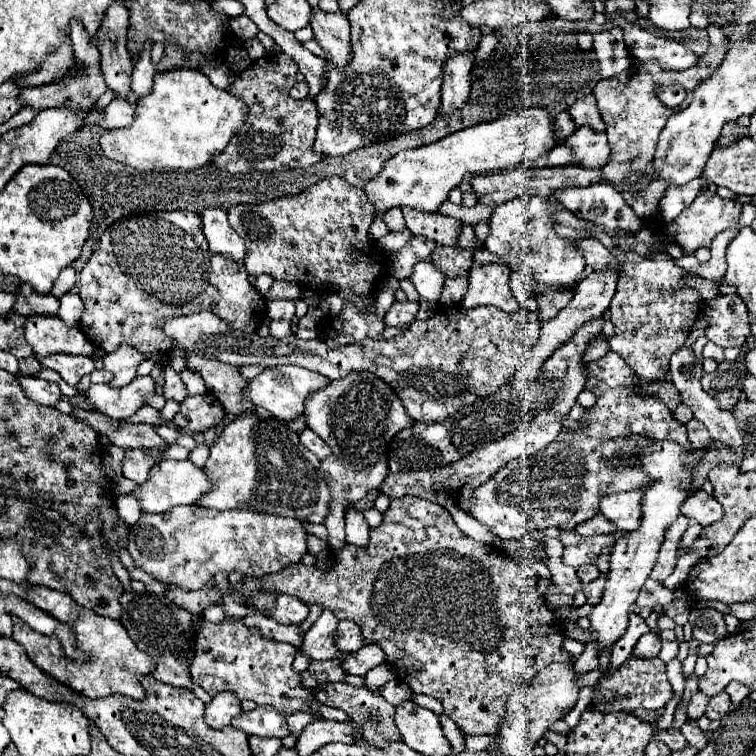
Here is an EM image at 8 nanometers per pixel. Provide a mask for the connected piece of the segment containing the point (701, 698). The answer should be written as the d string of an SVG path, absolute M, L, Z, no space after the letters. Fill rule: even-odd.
M696 692L694 698L690 700L690 706L688 706L688 718L698 720L704 714L706 704L708 704L708 696L704 696L702 692Z

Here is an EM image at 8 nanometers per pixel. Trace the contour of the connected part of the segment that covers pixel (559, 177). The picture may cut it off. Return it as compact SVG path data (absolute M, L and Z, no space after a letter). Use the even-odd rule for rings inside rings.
M516 166L516 168L508 168L504 172L492 172L492 174L484 174L484 176L474 176L470 180L470 184L472 184L472 192L474 192L474 196L476 196L476 200L480 204L498 206L502 202L514 200L516 196L544 196L544 198L550 198L562 188L572 188L572 186L586 188L590 184L606 184L606 180L602 178L600 170L592 170L592 168L578 168L578 166L564 166L564 168Z

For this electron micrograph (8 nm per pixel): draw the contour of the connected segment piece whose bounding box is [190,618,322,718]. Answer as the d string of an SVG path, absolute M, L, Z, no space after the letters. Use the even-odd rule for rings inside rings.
M204 618L198 620L202 620L202 630L196 636L198 654L190 664L192 682L200 684L210 696L228 690L234 692L240 700L254 700L258 706L268 704L284 716L302 710L322 718L306 704L308 700L314 700L314 692L300 686L300 674L296 674L292 668L296 656L296 648L292 644L264 640L256 632L250 632L242 620L224 620L222 624L212 624Z

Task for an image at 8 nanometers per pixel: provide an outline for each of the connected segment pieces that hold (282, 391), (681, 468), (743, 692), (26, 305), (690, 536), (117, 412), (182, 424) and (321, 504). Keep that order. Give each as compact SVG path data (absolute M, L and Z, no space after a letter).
M272 366L266 368L260 376L256 376L250 386L246 388L246 398L250 398L254 402L254 406L262 406L266 408L272 416L280 418L280 420L296 420L298 416L304 414L304 404L306 400L326 388L330 384L330 380L318 372L310 372L306 368L298 368L298 366Z
M630 436L630 438L622 438L622 440L612 440L604 446L604 454L610 456L614 450L618 448L632 448L636 444L644 446L644 456L638 460L644 470L654 476L654 482L650 486L646 486L646 494L644 494L644 502L642 502L642 526L636 532L626 534L624 538L616 540L614 550L612 550L612 560L610 566L612 570L608 572L608 582L606 582L606 590L604 596L600 600L598 606L592 608L592 612L586 616L590 620L590 632L596 634L596 648L598 648L598 656L604 650L610 650L612 644L624 634L624 628L628 626L628 614L630 614L630 606L636 602L636 596L640 592L640 588L644 586L646 578L650 576L650 570L658 558L658 548L664 542L664 530L680 516L680 504L686 500L688 492L684 492L680 486L682 484L690 484L692 482L692 472L696 470L696 466L700 464L702 456L706 450L682 450L676 442L652 442L648 438L640 438L640 436Z
M730 682L728 688L726 688L726 692L730 694L732 704L740 704L740 702L750 694L750 690L744 688L744 684L740 684L740 682Z
M20 284L16 292L16 300L12 310L20 316L34 316L34 314L58 314L58 300L52 294L40 296L32 292L30 284Z
M689 519L688 527L682 536L682 540L680 541L680 548L687 548L691 546L698 536L700 536L700 532L702 531L702 526L694 519Z
M150 376L136 378L132 380L132 384L120 390L114 390L108 384L92 384L92 388L84 392L86 402L94 410L118 420L130 418L144 404L144 398L150 394L154 394L154 380Z
M206 392L198 396L188 396L180 404L180 412L174 416L172 422L180 430L204 432L212 426L218 426L224 420L224 416L224 406L210 392Z
M254 416L236 418L224 426L214 446L210 446L210 456L204 468L208 480L212 480L212 488L196 502L196 506L222 512L248 504L248 508L256 508L258 512L288 516L312 524L322 524L328 514L330 490L322 478L320 460L316 460L306 448L300 448L298 434L288 426L266 426L264 420Z

